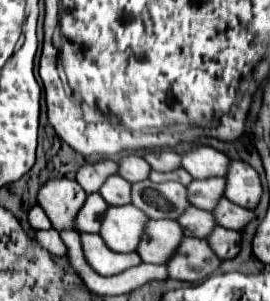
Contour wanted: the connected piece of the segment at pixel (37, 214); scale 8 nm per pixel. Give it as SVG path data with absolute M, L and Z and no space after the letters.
M39 205L29 211L29 223L31 223L33 229L51 229L53 227L49 217L45 215L45 211Z

